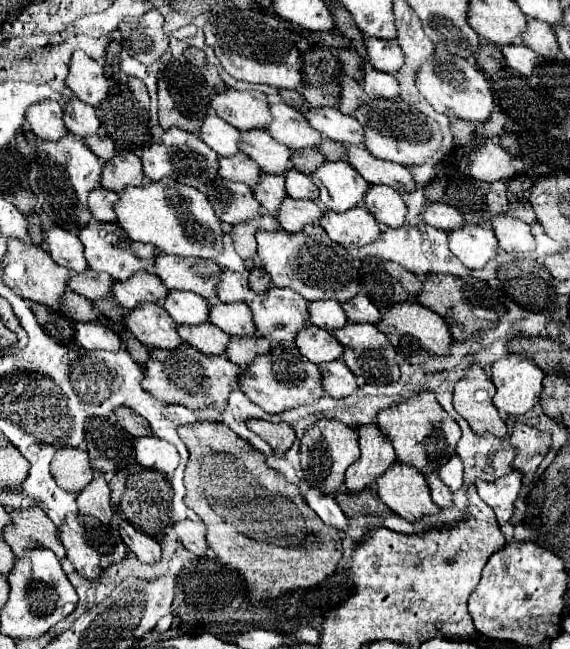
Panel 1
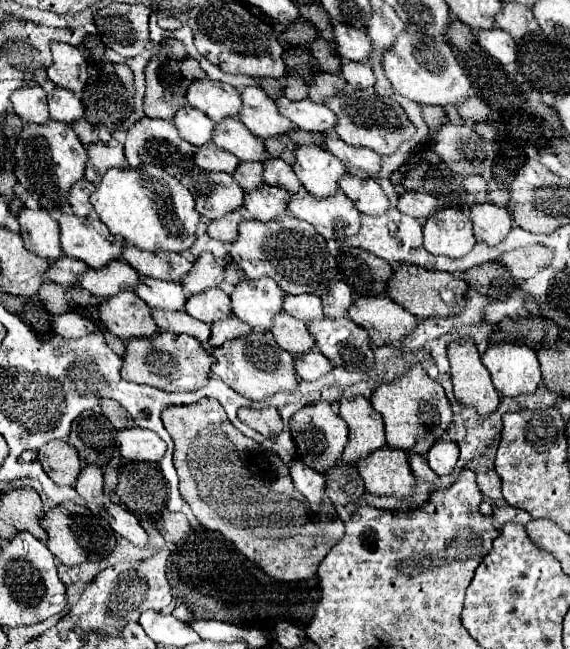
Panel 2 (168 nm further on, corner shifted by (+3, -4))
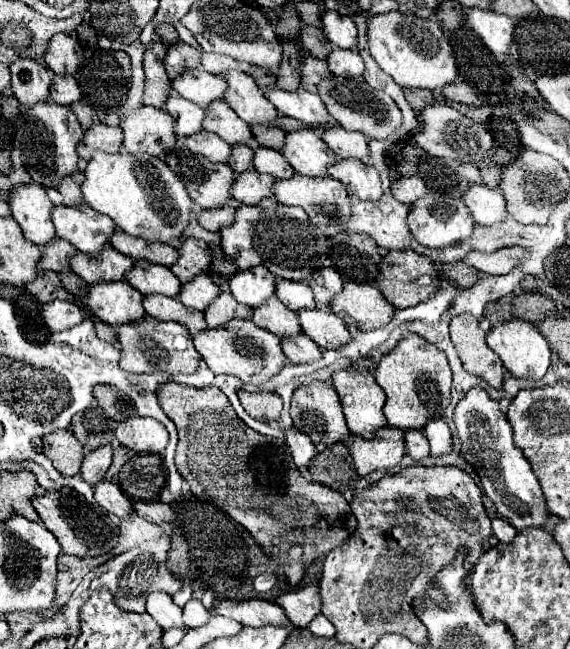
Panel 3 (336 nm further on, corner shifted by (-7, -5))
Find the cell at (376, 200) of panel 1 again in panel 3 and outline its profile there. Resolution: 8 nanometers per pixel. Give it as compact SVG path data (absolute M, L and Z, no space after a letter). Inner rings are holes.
M338 159L330 165L328 173L330 177L342 181L346 191L358 199L378 201L382 197L378 171L368 163L362 163L358 159Z

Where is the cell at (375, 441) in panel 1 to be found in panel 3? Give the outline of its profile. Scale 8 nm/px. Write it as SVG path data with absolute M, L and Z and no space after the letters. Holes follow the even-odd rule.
M348 367L332 375L332 385L340 395L350 433L364 439L374 437L374 433L386 423L382 413L386 397L372 373Z

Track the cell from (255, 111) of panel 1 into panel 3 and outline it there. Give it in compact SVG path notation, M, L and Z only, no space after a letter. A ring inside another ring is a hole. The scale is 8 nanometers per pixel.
M194 69L194 71L182 71L178 77L174 77L172 89L176 89L178 95L182 95L184 99L206 109L214 99L224 97L226 81L220 75Z

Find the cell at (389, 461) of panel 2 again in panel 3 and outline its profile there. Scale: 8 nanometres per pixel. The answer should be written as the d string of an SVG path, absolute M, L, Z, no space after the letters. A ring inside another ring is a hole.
M384 425L378 429L374 439L362 439L358 435L350 435L350 455L354 459L358 475L366 475L374 469L390 469L402 461L404 449L404 433L398 427Z

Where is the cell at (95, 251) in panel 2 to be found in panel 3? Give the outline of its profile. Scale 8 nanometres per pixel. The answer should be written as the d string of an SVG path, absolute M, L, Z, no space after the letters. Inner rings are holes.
M86 203L78 207L56 205L52 211L52 223L56 227L56 235L70 241L82 253L100 251L116 231L110 217L96 213Z

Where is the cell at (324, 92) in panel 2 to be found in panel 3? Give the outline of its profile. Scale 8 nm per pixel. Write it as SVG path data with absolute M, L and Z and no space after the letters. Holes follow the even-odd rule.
M304 57L302 59L302 87L306 91L314 91L318 81L328 79L332 73L326 67L326 61L316 57Z

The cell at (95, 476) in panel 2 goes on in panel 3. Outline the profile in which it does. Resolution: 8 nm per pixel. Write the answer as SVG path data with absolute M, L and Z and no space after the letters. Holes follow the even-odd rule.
M102 445L94 451L88 451L82 461L82 469L80 469L84 481L88 481L90 485L96 485L98 481L102 481L108 467L110 467L110 461L112 461L112 447L110 445Z

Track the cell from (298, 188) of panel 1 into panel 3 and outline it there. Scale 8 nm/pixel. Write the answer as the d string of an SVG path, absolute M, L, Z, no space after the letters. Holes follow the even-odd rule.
M268 147L254 149L254 169L278 179L290 179L294 175L294 169L286 163L286 159L278 151Z

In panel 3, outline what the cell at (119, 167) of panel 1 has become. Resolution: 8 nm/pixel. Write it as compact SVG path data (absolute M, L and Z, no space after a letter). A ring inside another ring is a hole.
M102 123L84 129L84 137L78 143L78 155L88 161L94 149L100 149L106 153L118 153L122 149L122 129L102 125Z

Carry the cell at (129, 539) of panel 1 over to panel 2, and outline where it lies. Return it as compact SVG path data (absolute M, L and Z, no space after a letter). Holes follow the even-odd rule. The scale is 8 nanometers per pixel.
M108 502L106 512L110 516L110 526L118 536L122 536L124 540L128 540L130 544L134 544L138 548L144 548L148 544L146 530L140 526L138 518L134 514L130 514L124 506Z

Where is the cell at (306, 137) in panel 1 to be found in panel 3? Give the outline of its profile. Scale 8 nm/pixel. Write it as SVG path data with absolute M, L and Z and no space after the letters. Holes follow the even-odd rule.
M232 69L224 71L224 79L228 83L224 101L236 111L240 119L246 123L274 123L280 117L276 107L266 101L250 75Z

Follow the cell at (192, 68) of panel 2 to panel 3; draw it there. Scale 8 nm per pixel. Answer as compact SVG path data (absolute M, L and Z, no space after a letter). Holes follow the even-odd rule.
M178 41L178 43L174 43L174 45L168 47L166 59L164 59L164 67L166 67L168 75L172 75L172 73L182 73L182 71L186 71L186 69L202 67L202 63L200 63L200 53L198 53L194 47L190 47L190 45Z

